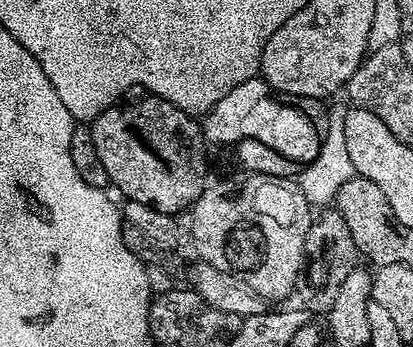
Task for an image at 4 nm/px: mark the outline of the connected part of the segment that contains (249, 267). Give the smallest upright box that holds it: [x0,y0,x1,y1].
[192,175,314,300]

